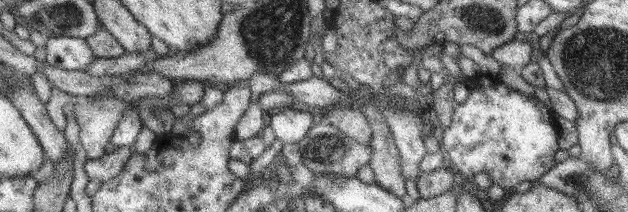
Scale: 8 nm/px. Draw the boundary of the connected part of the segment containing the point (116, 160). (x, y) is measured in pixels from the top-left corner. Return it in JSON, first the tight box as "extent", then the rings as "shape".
{"extent":[84,146,132,183],"shape":[[[131,146],[119,147],[99,159],[86,159],[84,169],[87,179],[98,179],[102,183],[110,178],[115,178],[124,168],[132,153]]]}

